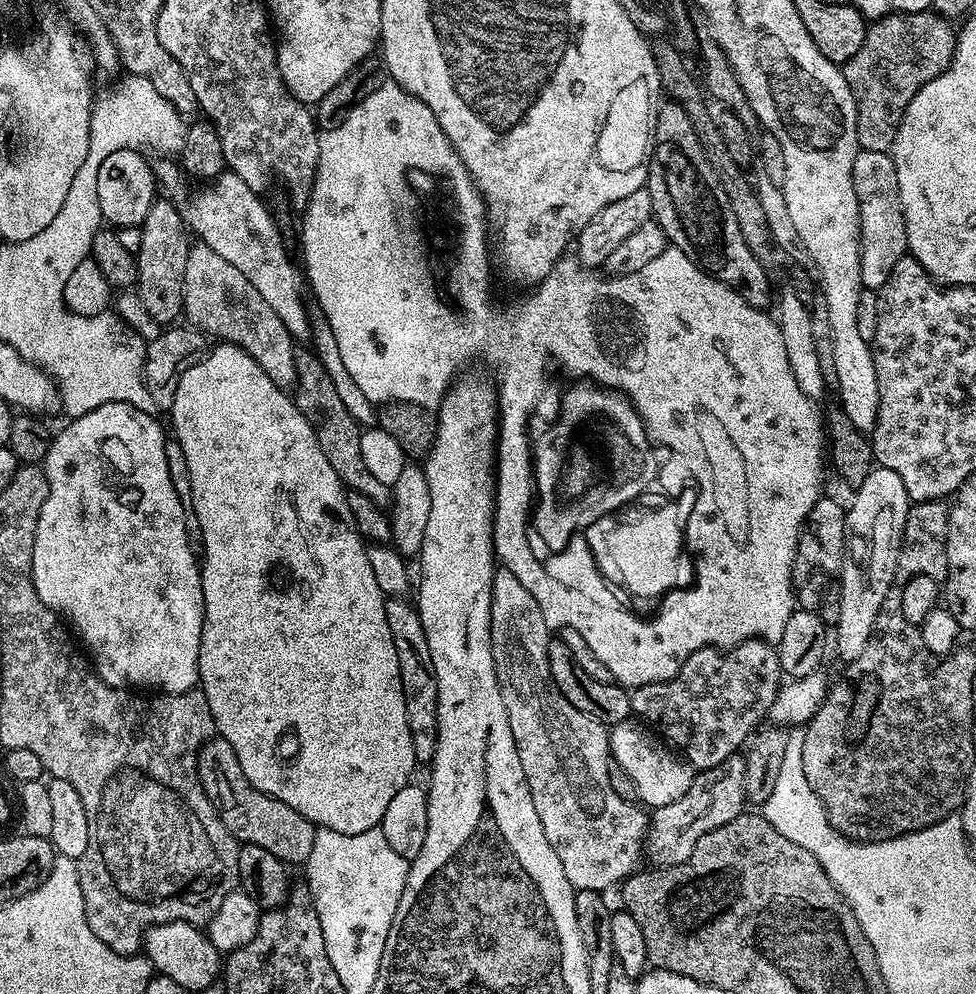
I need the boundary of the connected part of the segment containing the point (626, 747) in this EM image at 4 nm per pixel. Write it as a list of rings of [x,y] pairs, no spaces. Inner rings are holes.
[[[636,718],[623,720],[609,731],[609,753],[611,759],[629,774],[635,784],[639,801],[648,808],[661,808],[677,798],[682,798],[690,786],[696,770],[682,756],[677,756],[653,730]]]

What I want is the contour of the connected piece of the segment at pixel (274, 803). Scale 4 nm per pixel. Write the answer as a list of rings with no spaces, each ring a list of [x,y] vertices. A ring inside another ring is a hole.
[[[219,734],[207,740],[198,753],[198,772],[204,793],[208,795],[208,801],[215,806],[226,830],[230,830],[230,834],[237,842],[262,846],[262,850],[270,850],[270,854],[274,854],[276,860],[288,866],[291,864],[303,865],[307,862],[310,858],[310,850],[314,846],[317,825],[312,824],[302,814],[298,814],[298,810],[286,806],[286,802],[278,802],[278,798],[258,790],[258,786],[254,786],[250,782],[250,778],[246,778],[246,774],[242,774],[242,766],[238,763],[238,754],[234,754],[234,746],[230,746],[230,742],[226,742]]]

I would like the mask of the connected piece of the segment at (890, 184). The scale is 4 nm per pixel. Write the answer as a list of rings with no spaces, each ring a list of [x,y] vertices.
[[[859,151],[854,158],[854,190],[860,207],[860,273],[865,289],[875,289],[890,278],[890,270],[908,252],[904,215],[898,198],[898,178],[887,152]]]

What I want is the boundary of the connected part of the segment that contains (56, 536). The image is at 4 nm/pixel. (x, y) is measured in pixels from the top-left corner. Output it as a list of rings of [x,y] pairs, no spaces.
[[[106,402],[86,414],[67,421],[68,425],[52,437],[52,445],[43,462],[48,493],[46,502],[42,502],[42,514],[38,514],[38,526],[32,551],[32,577],[34,590],[38,590],[38,598],[47,608],[59,614],[73,629],[80,631],[79,639],[84,639],[83,647],[89,653],[91,663],[97,676],[101,676],[111,688],[125,690],[144,690],[153,688],[156,694],[189,692],[198,684],[198,650],[202,642],[202,626],[204,625],[204,599],[202,598],[202,578],[198,556],[192,553],[194,544],[188,540],[188,512],[179,500],[178,491],[171,481],[170,468],[167,466],[166,446],[168,440],[164,436],[164,428],[156,421],[157,417],[150,412],[143,412],[126,402]]]

